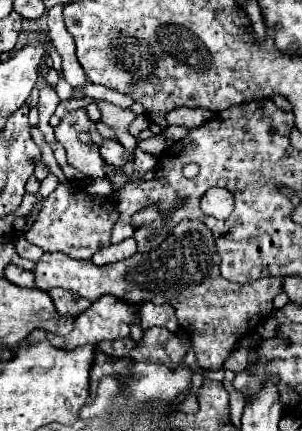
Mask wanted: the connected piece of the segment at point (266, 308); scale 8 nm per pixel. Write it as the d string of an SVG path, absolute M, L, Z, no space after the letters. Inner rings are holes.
M182 220L172 234L152 252L134 254L110 266L94 266L90 260L76 260L62 252L42 254L36 262L36 288L66 288L90 302L110 294L128 304L154 302L176 308L182 330L190 336L198 366L204 370L220 370L240 338L248 336L260 324L260 318L272 314L272 300L282 292L282 278L262 278L250 284L228 282L218 270L220 256L214 246L212 232L196 220ZM176 236L176 246L174 246Z

